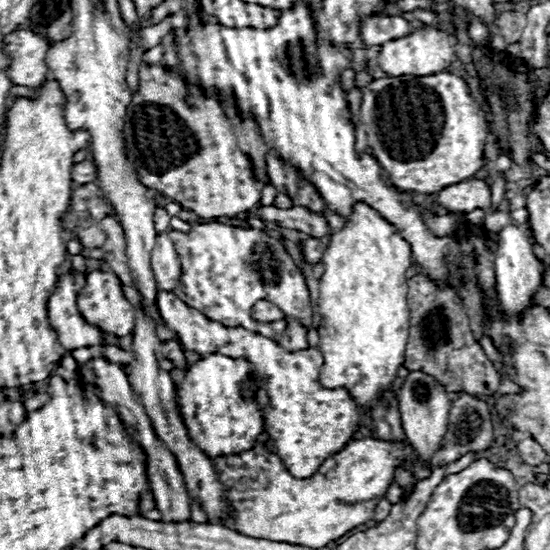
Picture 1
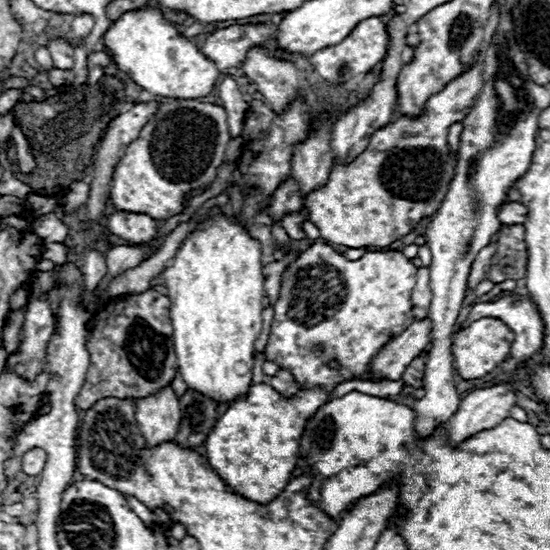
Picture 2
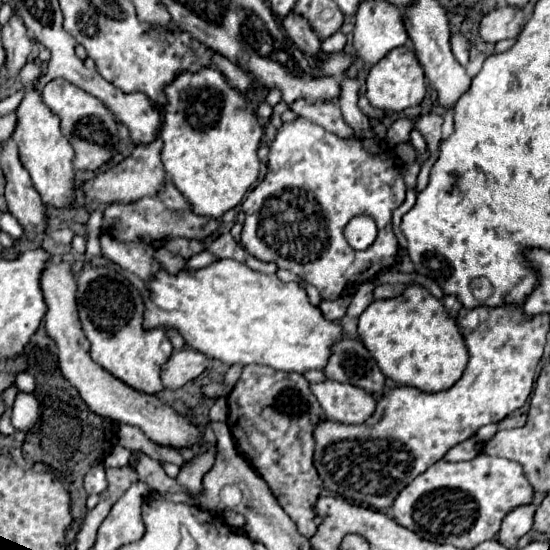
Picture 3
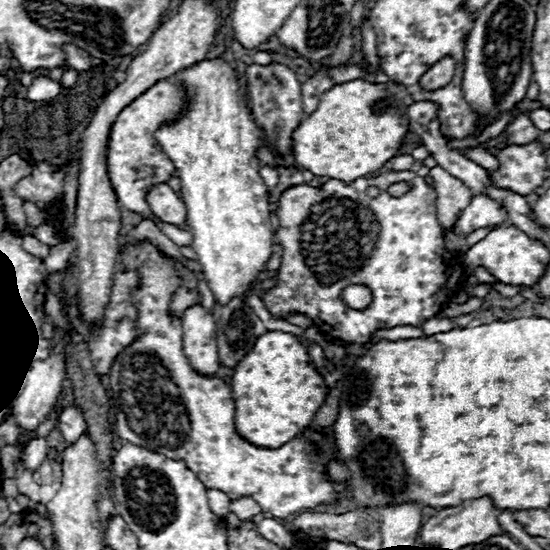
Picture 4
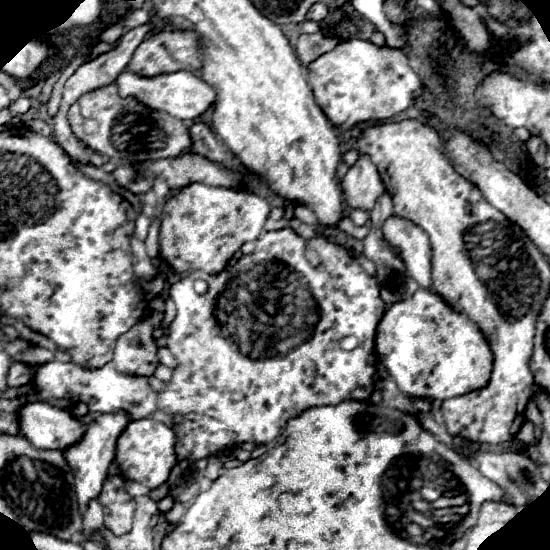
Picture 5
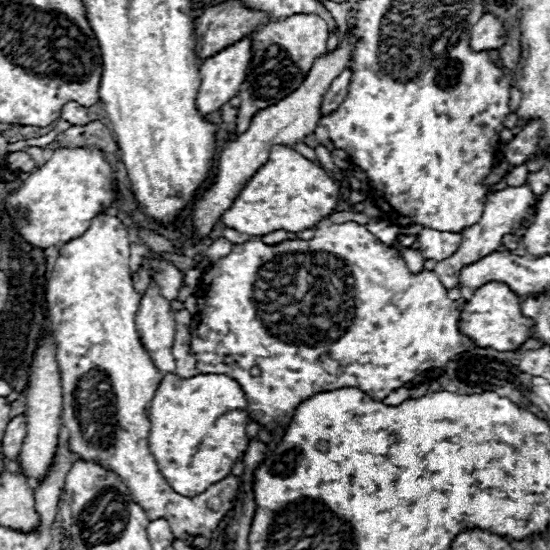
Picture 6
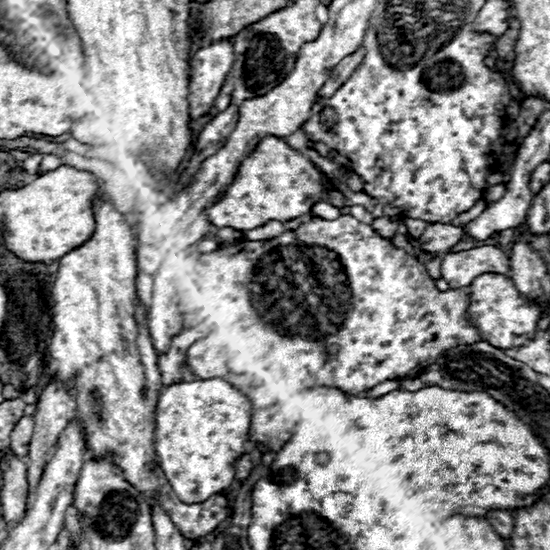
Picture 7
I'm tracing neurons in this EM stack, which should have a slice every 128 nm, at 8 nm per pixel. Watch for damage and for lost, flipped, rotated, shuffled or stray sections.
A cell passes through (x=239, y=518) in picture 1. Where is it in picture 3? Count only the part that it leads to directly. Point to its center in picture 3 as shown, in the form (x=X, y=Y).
(x=371, y=464)

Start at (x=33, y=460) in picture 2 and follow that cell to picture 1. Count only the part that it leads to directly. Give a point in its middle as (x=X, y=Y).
(x=527, y=449)

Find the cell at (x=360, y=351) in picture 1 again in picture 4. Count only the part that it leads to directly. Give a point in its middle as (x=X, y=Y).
(x=214, y=146)

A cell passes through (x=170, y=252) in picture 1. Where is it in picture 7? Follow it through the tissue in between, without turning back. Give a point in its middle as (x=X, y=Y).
(x=440, y=236)

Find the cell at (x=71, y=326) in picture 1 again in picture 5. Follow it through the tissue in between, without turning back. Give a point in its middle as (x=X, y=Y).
(x=43, y=425)

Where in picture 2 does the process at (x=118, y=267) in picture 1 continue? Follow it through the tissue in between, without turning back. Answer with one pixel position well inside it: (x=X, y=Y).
(x=481, y=272)

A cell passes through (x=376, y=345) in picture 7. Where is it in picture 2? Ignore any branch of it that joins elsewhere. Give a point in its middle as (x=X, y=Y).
(x=353, y=308)

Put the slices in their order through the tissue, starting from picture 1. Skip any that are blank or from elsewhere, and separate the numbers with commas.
1, 2, 3, 4, 5, 6, 7

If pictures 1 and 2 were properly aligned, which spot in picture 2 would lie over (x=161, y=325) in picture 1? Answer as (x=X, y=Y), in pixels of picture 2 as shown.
(x=420, y=361)

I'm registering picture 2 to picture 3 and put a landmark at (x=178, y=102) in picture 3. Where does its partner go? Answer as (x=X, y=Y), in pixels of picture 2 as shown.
(x=392, y=147)

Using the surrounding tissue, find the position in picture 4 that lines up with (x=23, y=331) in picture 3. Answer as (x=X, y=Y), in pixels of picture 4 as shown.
(x=119, y=37)

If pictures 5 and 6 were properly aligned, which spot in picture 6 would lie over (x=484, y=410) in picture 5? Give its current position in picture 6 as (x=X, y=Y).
(x=210, y=516)

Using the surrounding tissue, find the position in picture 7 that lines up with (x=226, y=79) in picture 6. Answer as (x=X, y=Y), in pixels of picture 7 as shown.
(x=219, y=70)

